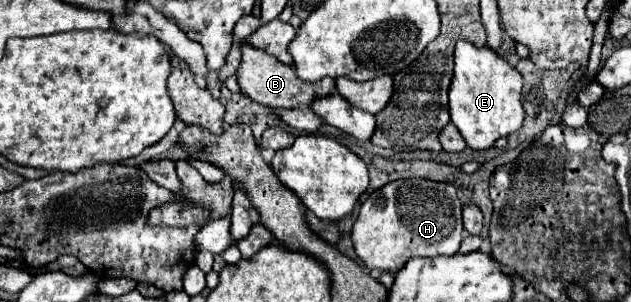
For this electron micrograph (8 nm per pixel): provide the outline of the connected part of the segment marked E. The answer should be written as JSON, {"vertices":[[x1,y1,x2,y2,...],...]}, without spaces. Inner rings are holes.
{"vertices":[[467,40,455,46,455,74,449,86,451,122,457,126,467,146,473,150,491,148,501,136,509,136,523,126,521,74,489,48,477,48]]}

